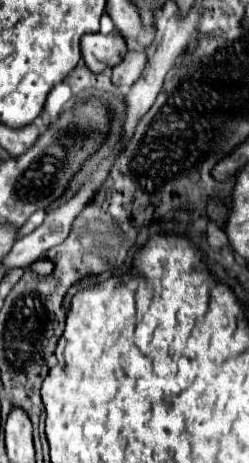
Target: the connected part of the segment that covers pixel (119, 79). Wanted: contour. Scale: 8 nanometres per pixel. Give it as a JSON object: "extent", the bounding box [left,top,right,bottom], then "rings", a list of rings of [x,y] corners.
{"extent":[113,41,147,85],"rings":[[[127,41],[127,55],[121,61],[121,65],[113,67],[113,83],[115,85],[133,85],[145,69],[147,63],[147,55],[145,55],[143,48],[139,47],[132,41]]]}

